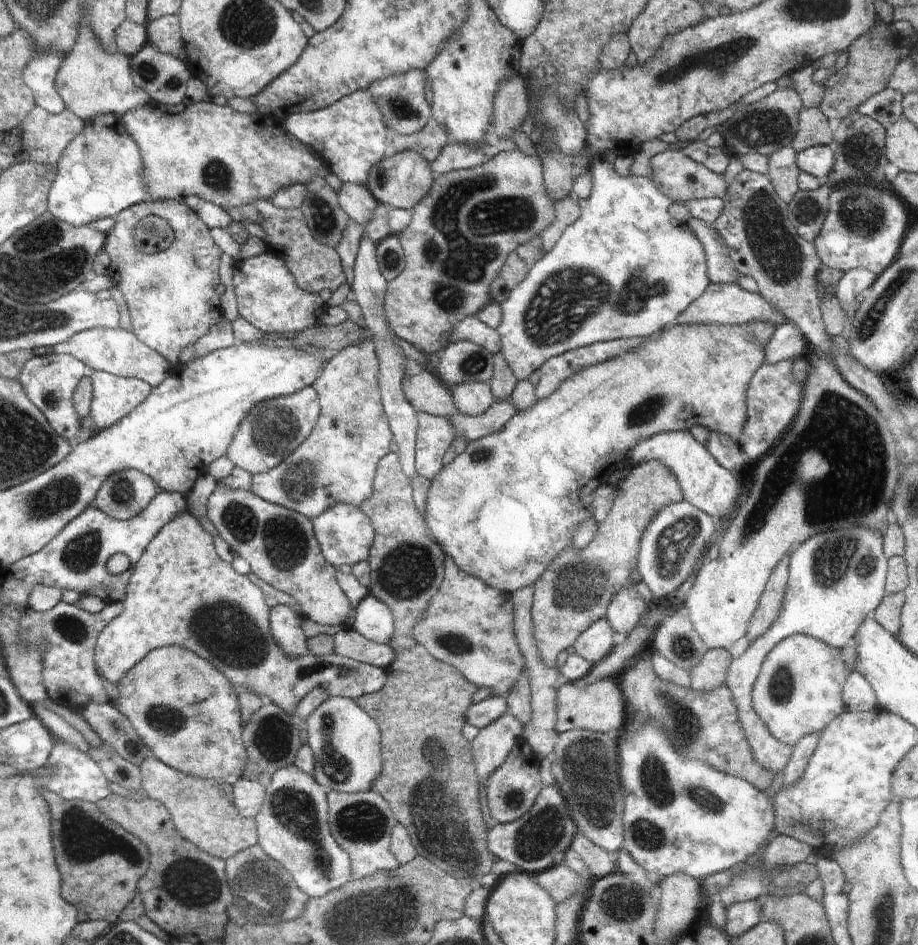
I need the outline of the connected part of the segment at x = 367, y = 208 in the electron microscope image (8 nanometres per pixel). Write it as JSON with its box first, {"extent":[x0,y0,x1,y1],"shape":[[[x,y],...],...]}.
{"extent":[337,183,379,225],"shape":[[[342,183],[337,192],[338,202],[350,219],[361,225],[369,223],[379,202],[364,185]]]}

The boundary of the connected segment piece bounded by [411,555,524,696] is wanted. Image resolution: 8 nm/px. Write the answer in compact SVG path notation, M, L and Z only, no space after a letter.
M446 555L444 566L442 584L423 618L413 626L413 637L430 656L452 665L472 684L490 688L495 696L506 696L524 668L524 659L513 631L515 612L511 594L466 574L456 566L451 556Z

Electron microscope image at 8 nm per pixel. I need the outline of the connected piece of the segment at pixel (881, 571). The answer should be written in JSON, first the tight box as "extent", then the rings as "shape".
{"extent":[725,526,887,774],"shape":[[[863,526],[844,528],[844,530],[830,530],[815,534],[802,544],[794,547],[789,556],[789,579],[785,590],[785,597],[780,607],[778,618],[771,624],[761,637],[749,644],[745,652],[730,661],[725,685],[730,689],[734,704],[738,709],[738,718],[742,725],[746,740],[751,748],[754,758],[763,766],[763,769],[778,774],[788,764],[792,748],[776,740],[766,728],[763,720],[754,712],[751,703],[751,690],[761,671],[761,664],[767,654],[776,646],[777,642],[784,640],[794,633],[804,633],[823,640],[830,646],[843,649],[851,645],[860,625],[880,606],[885,591],[887,577],[886,556],[883,553],[883,535]]]}

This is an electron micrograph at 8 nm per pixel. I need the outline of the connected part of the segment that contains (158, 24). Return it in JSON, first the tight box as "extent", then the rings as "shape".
{"extent":[150,15,185,58],"shape":[[[164,15],[157,18],[151,24],[150,32],[155,47],[161,53],[179,58],[185,50],[177,15]]]}

